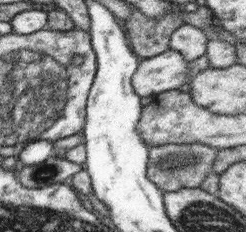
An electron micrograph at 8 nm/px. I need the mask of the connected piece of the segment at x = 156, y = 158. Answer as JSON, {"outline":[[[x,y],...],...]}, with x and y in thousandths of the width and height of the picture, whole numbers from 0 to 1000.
{"outline":[[[695,616],[687,625],[614,629],[606,642],[606,703],[598,703],[598,759],[667,828],[813,806],[833,763],[850,746],[866,746],[866,690],[874,690],[890,647],[898,642],[829,616],[752,625]]]}

